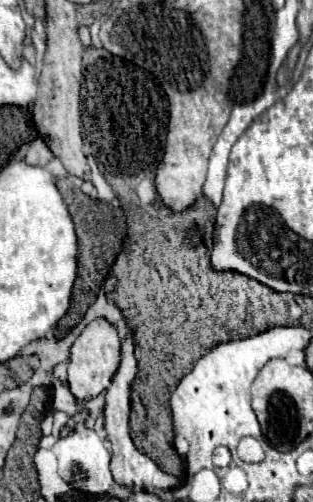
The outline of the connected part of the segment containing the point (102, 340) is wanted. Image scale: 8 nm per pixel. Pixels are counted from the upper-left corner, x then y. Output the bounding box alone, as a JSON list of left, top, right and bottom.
[69,318,121,400]

